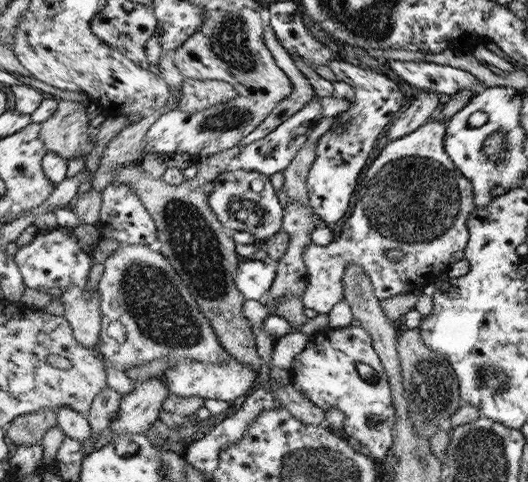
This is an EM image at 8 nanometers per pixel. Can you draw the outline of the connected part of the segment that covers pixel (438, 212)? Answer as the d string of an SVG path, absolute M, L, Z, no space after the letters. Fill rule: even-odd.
M427 120L409 135L388 141L387 146L369 167L361 189L357 189L359 193L355 207L345 221L338 240L325 246L314 243L305 246L302 258L307 270L307 280L301 301L306 309L313 309L318 314L328 314L335 303L344 300L343 272L349 265L363 267L375 289L375 296L381 301L395 295L422 292L425 285L434 283L436 277L450 269L453 264L451 255L464 251L469 241L467 219L475 207L474 189L469 179L454 167L453 161L445 152L443 141L446 124L445 120ZM389 249L399 250L403 256L399 260L391 260L385 254Z

